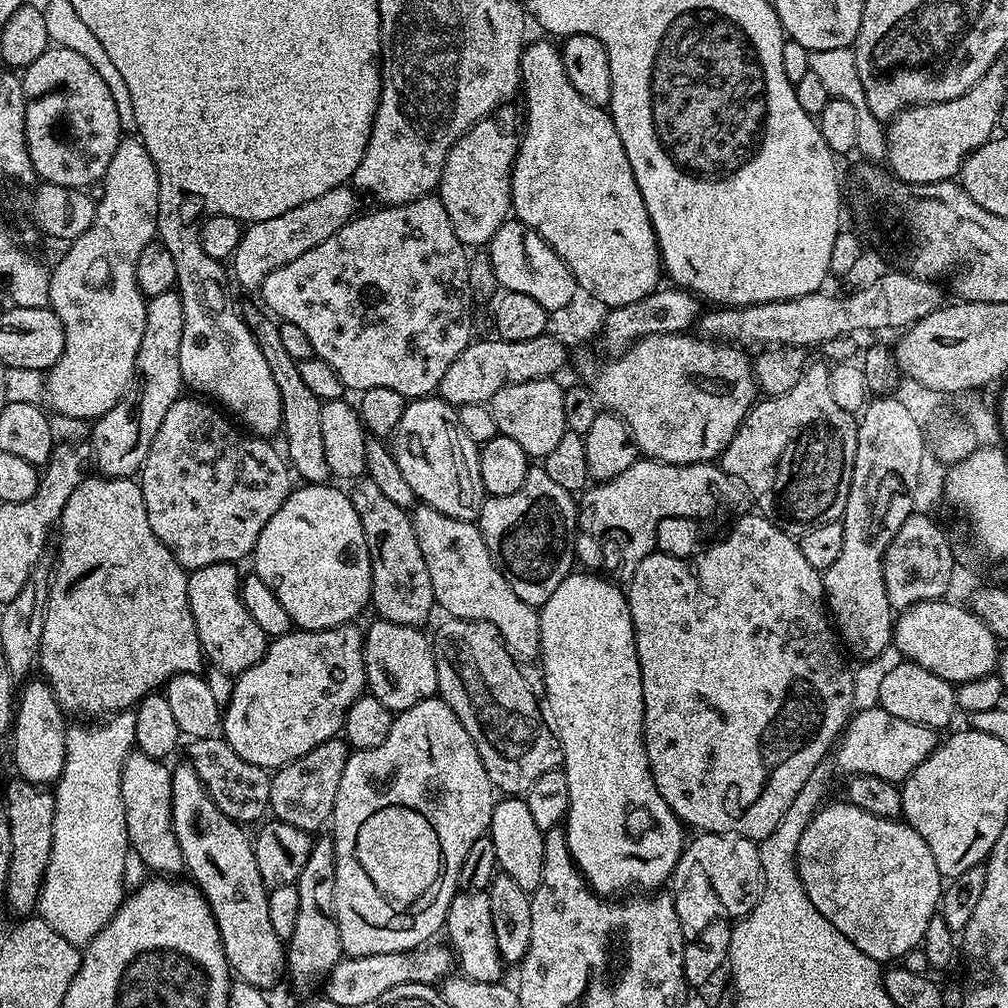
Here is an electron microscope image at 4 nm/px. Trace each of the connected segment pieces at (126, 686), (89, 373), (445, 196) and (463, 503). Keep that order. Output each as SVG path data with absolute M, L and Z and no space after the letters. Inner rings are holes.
M89 475L66 502L58 521L59 530L64 537L60 540L60 553L56 556L56 572L54 568L50 576L38 668L39 671L44 671L41 672L43 679L47 680L48 685L52 687L52 693L56 695L56 701L59 702L65 713L77 712L80 715L77 717L80 718L107 718L117 712L135 709L142 697L155 693L176 675L200 674L205 671L206 657L198 638L194 614L190 614L188 572L177 562L171 550L154 534L154 530L150 526L150 518L146 514L146 502L142 498L142 490L135 479L127 476Z
M128 134L123 137L120 141L120 145L117 147L117 149L114 151L114 156L110 159L110 164L105 170L104 178L102 181L102 187L104 189L101 190L100 196L98 195L98 199L96 200L96 213L94 214L93 222L90 223L90 228L86 230L85 233L82 233L80 237L78 237L76 240L71 241L67 245L68 248L64 252L64 257L61 258L60 261L57 262L56 265L51 265L50 268L50 275L48 277L48 281L50 282L50 298L48 299L48 303L51 307L51 310L58 316L58 318L61 319L62 322L62 329L65 330L65 349L62 350L61 356L58 358L56 362L54 362L52 368L49 368L49 370L46 372L46 400L49 400L50 403L52 403L51 411L53 413L61 412L64 416L69 416L72 420L88 420L87 422L95 422L99 416L105 416L106 413L109 412L109 410L112 409L116 403L121 400L122 397L126 395L128 392L128 389L132 386L132 377L136 375L136 359L138 358L138 350L142 346L142 336L144 334L144 331L146 330L146 314L148 313L148 300L146 299L144 292L142 289L138 286L138 278L136 277L136 267L138 266L138 262L140 261L140 255L142 254L142 250L144 247L154 239L157 239L156 234L156 219L158 218L158 170L154 166L154 162L150 158L150 154L146 150L146 146L144 143L139 140L135 135Z
M505 102L499 108L495 108L488 116L483 116L476 125L470 130L466 130L466 134L462 134L462 138L458 138L458 142L450 150L450 154L446 158L446 166L442 166L442 178L440 179L440 187L438 195L442 206L446 206L446 214L450 214L450 226L454 226L454 234L458 234L458 242L462 242L469 249L479 246L486 246L494 238L494 234L498 230L498 226L502 226L510 218L512 212L512 163L516 161L516 155L520 149L520 137L522 135L522 112L519 107L515 108L515 103Z
M439 395L412 398L405 403L402 418L390 437L392 456L402 470L417 501L428 504L450 518L479 521L486 499L482 486L480 450L456 420L457 409Z

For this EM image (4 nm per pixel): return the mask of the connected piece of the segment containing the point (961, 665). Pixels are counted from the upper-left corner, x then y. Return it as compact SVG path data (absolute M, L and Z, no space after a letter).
M948 598L927 600L903 609L894 620L894 646L905 661L938 674L938 678L953 686L965 684L974 678L993 675L998 668L1001 649L997 636L963 603L951 604L950 601Z

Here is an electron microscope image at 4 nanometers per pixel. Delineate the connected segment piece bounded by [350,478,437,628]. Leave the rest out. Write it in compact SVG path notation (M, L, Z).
M367 478L357 479L351 485L350 495L354 510L358 510L358 522L362 522L370 554L371 611L376 611L379 619L398 622L402 626L424 626L437 603L434 586L430 586L430 570L426 570L426 558L422 558L422 546L418 546L411 515L405 509L394 506L394 502L382 494L382 489Z

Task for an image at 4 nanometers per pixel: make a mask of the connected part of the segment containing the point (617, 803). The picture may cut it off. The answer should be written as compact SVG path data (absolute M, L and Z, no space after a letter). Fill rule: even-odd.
M573 570L568 573L562 582L558 582L558 590L546 598L546 602L541 604L540 614L540 655L538 665L544 671L544 692L542 688L542 700L546 705L547 715L550 723L560 740L560 750L562 753L562 767L566 774L566 786L570 786L570 800L568 811L562 821L564 837L568 843L568 849L572 855L572 861L580 869L584 879L588 882L588 887L597 896L605 898L615 897L615 892L628 894L633 890L652 890L659 884L667 885L672 872L675 870L676 863L680 858L681 852L686 847L685 825L666 806L666 798L658 794L654 786L652 771L648 765L648 755L644 745L644 699L642 698L642 670L638 666L638 650L634 642L634 622L630 618L630 606L623 587L611 584L608 580L603 580L600 574L592 570Z

